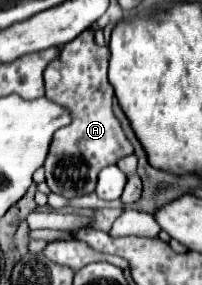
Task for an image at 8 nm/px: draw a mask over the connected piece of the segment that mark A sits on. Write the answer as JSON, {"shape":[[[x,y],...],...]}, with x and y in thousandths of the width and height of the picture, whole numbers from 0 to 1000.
{"shape":[[[436,98],[386,133],[317,154],[287,204],[267,204],[218,246],[228,344],[327,379],[356,407],[347,442],[297,449],[267,470],[218,568],[238,660],[317,695],[376,695],[465,674],[485,604],[515,582],[574,575],[584,554],[663,533],[584,414],[554,393],[564,309],[525,267],[535,196],[535,168],[495,168],[465,147],[465,105]]]}

